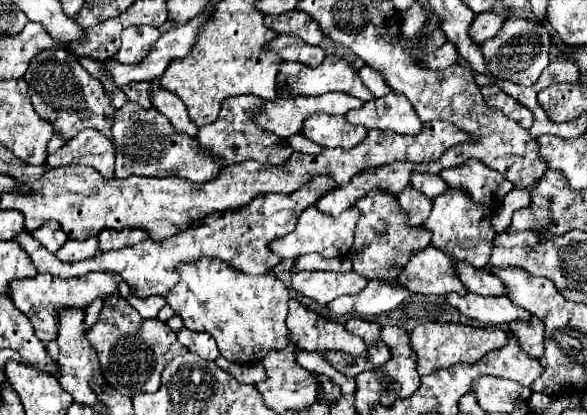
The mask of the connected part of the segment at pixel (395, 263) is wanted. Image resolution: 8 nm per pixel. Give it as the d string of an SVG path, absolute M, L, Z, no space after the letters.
M370 190L366 196L358 198L356 206L360 208L360 220L356 226L356 238L348 252L348 258L354 264L354 272L372 280L388 280L390 284L398 284L398 272L410 252L420 252L430 244L432 234L424 226L412 226L408 214L400 208L398 198L388 190Z

